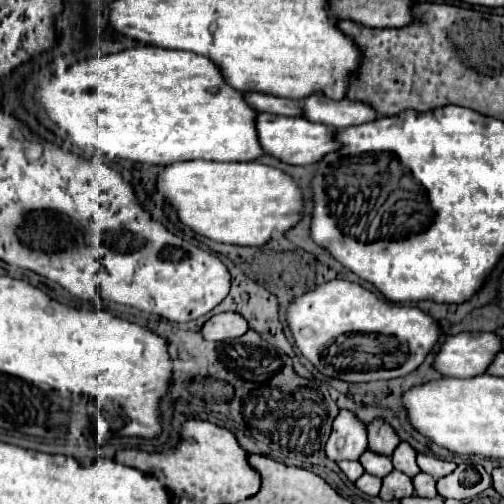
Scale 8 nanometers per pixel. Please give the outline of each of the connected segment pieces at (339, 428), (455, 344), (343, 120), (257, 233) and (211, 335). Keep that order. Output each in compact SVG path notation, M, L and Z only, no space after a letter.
M340 410L334 420L332 434L326 442L326 456L332 462L340 460L358 460L360 454L366 452L366 426L356 420L356 416L348 410Z
M460 332L446 338L432 366L442 376L470 378L486 372L492 354L500 350L500 340L494 332Z
M310 94L304 98L302 116L310 122L326 124L332 128L344 128L360 122L370 122L376 118L374 110L368 110L362 102L348 102L346 98L334 102L322 94Z
M174 162L162 168L156 186L184 226L226 244L262 246L272 234L280 236L292 228L302 214L296 182L282 170L258 162Z
M226 312L226 314L216 314L212 316L200 330L204 340L210 342L222 342L222 340L232 340L238 338L248 330L248 324L240 314Z

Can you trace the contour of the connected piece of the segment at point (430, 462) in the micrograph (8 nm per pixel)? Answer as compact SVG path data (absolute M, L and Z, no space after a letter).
M418 454L418 466L420 466L422 472L430 474L436 480L454 472L454 468L456 468L454 462L446 462L446 460L440 460L440 458L434 458L434 456L424 456L424 454Z

